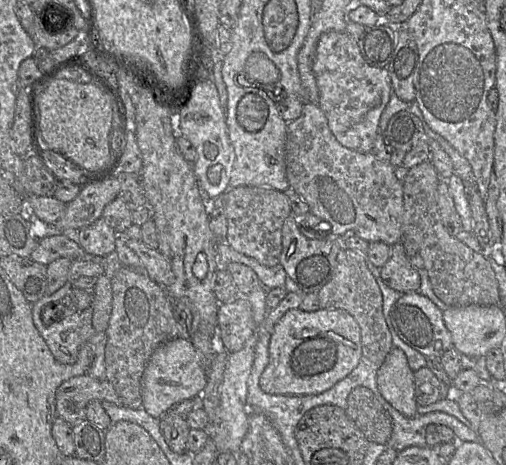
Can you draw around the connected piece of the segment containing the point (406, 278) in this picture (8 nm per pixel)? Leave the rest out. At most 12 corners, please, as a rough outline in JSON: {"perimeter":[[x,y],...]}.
{"perimeter":[[401,242],[380,268],[383,282],[401,293],[417,292],[420,275]]}

